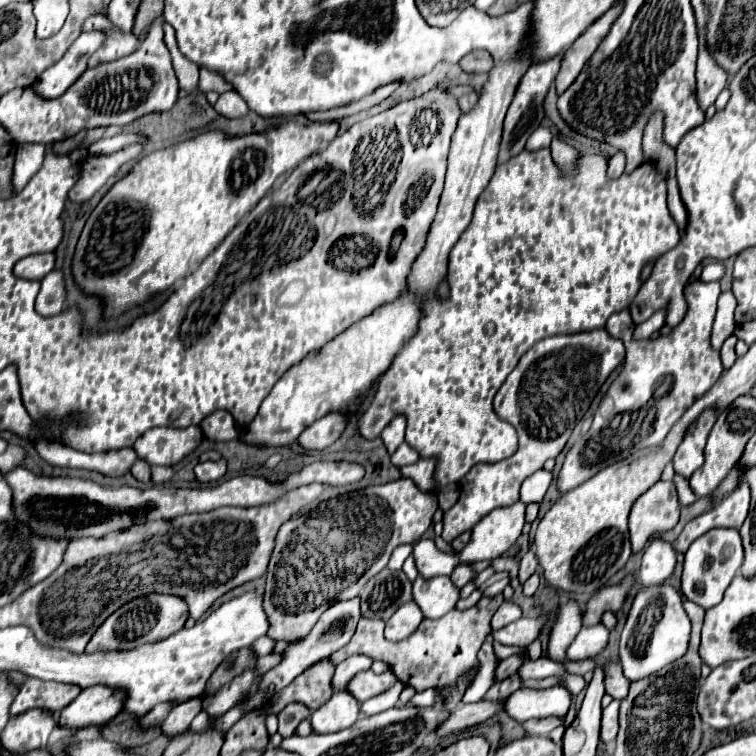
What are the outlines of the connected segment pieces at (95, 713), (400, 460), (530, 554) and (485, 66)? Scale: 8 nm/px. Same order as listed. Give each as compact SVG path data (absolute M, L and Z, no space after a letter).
M92 686L82 690L76 700L68 704L60 712L58 726L64 730L84 730L90 726L102 726L120 714L120 702L124 700L124 692L116 692L104 686Z
M404 442L399 448L391 455L391 462L397 467L406 466L406 464L412 464L418 460L418 454Z
M528 550L520 560L520 570L518 570L520 584L524 584L528 580L528 576L536 570L536 566L538 566L538 562L536 562L536 556L534 556L534 550Z
M480 52L482 56L464 56L460 60L460 68L464 72L490 72L492 66L494 66L494 60L488 52Z

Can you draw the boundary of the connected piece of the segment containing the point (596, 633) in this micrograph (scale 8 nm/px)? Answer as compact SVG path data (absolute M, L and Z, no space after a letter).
M602 624L592 626L592 628L582 626L582 630L574 638L574 642L570 644L566 656L570 662L592 658L608 646L608 640L610 640L610 630L606 626L602 626Z

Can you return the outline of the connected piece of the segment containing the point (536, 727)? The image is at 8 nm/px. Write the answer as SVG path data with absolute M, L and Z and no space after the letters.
M536 718L536 720L522 722L522 728L528 736L546 736L550 730L554 730L562 722L564 720L556 720L556 718Z

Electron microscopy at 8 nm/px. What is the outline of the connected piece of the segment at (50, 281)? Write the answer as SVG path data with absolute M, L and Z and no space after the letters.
M54 270L50 272L40 286L38 298L36 298L36 312L40 316L56 316L64 310L64 280L62 280L62 272Z

